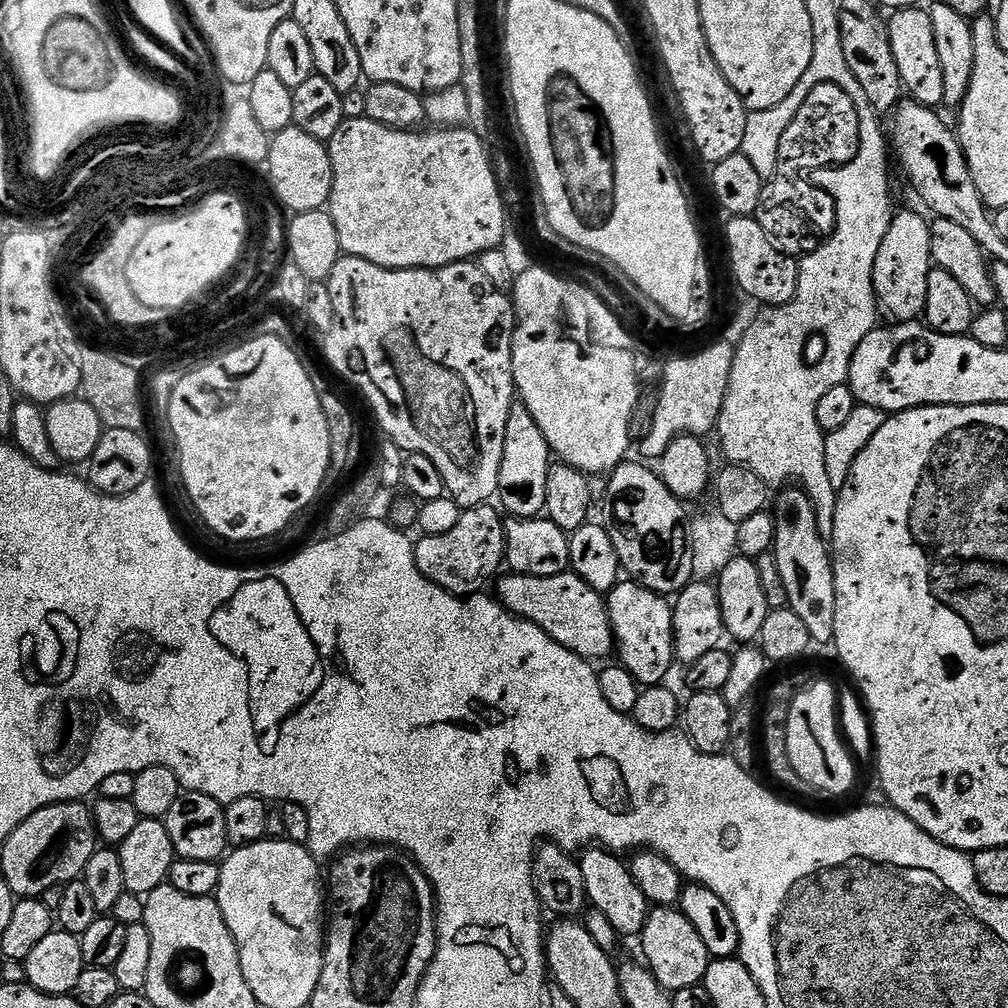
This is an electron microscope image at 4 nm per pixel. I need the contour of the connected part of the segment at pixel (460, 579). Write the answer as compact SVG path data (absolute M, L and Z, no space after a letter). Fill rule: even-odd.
M487 503L477 508L463 509L458 522L449 532L433 536L421 535L420 540L415 541L418 570L422 570L427 580L463 598L483 593L487 589L484 587L488 583L489 587L497 579L501 571L499 568L503 569L506 564L506 520L499 507L492 507L491 503Z

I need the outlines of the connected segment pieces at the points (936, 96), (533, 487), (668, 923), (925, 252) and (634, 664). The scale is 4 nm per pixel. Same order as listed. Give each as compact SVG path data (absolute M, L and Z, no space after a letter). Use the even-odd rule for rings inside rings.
M923 7L897 8L887 17L890 50L898 62L898 74L903 91L913 101L927 108L939 109L944 104L942 94L942 65L938 63L938 50L934 46L934 26L930 14Z
M513 403L510 418L506 418L506 446L502 446L502 470L498 470L498 500L501 500L499 503L509 517L530 520L544 512L546 478L553 463L554 453L546 438L542 438L542 430L538 430L534 414L530 414L524 404Z
M653 907L649 911L648 921L638 943L644 947L643 959L646 961L646 967L667 993L703 985L710 963L706 942L702 942L698 930L690 926L690 918L686 918L686 914L682 914L679 907Z
M897 211L890 222L890 230L886 230L886 238L882 238L878 258L874 258L872 285L879 307L883 311L885 308L893 316L893 321L916 322L924 315L926 282L934 267L930 250L931 233L931 223L927 219L924 221L918 213Z
M631 578L620 583L607 593L608 617L612 623L614 652L619 663L630 670L632 677L641 686L660 686L665 683L668 671L674 665L672 646L672 604L661 593L651 592Z

